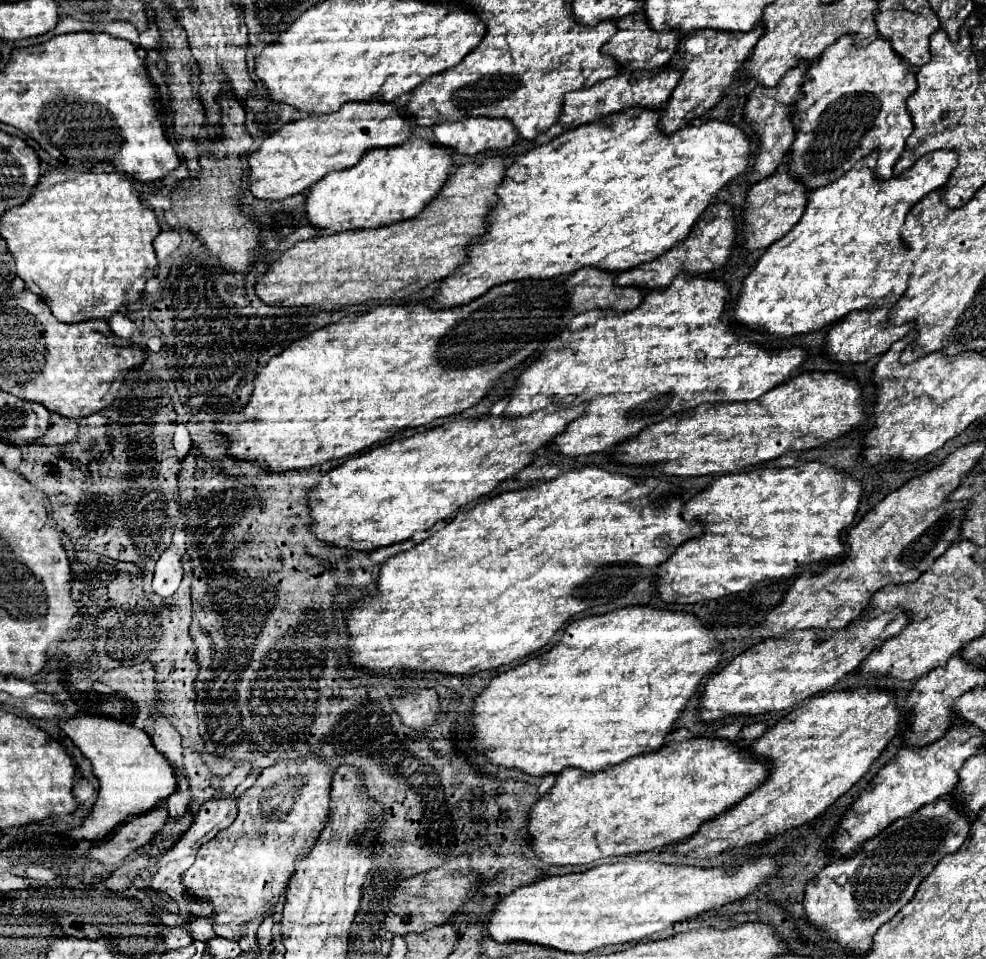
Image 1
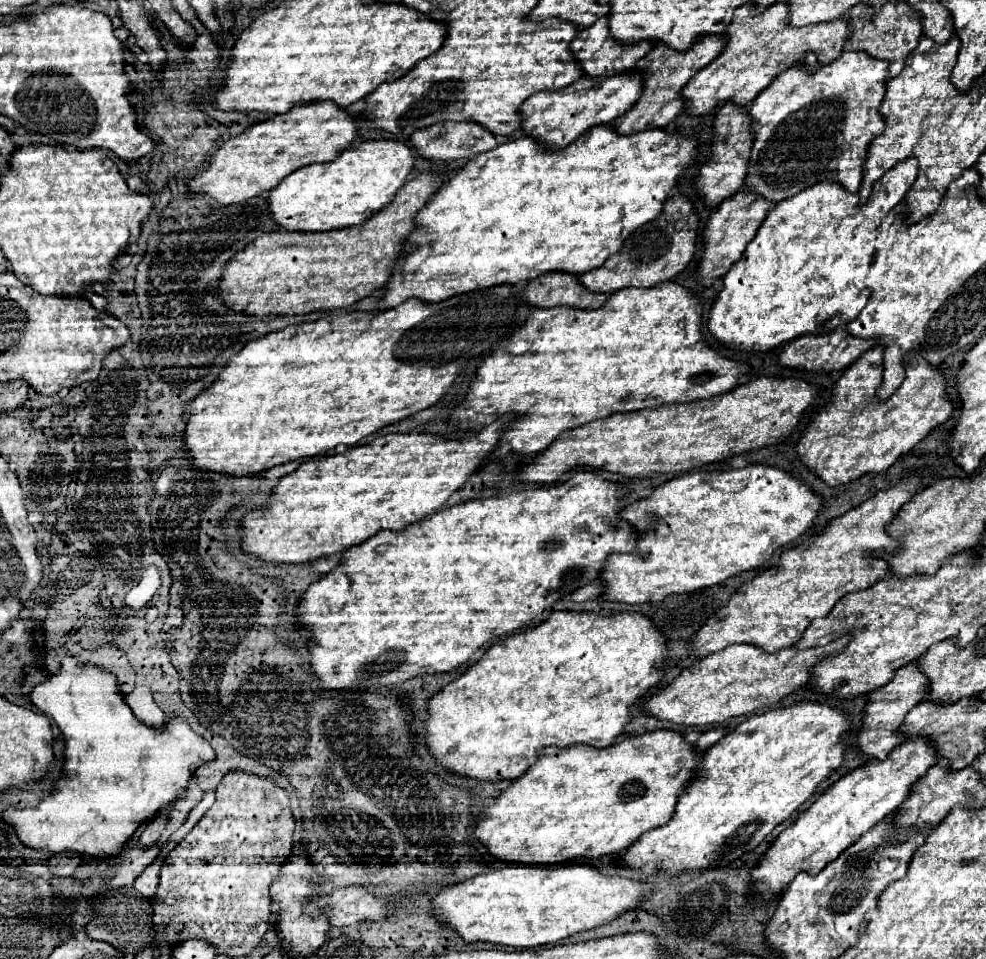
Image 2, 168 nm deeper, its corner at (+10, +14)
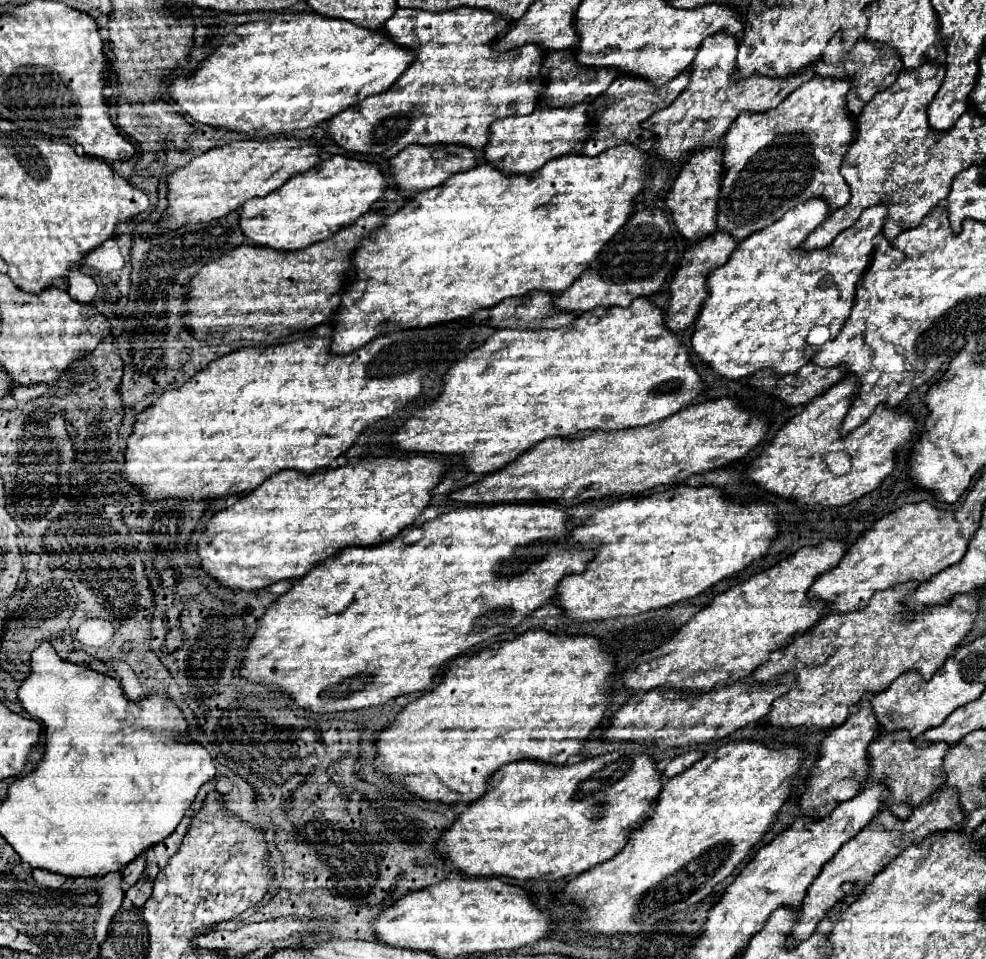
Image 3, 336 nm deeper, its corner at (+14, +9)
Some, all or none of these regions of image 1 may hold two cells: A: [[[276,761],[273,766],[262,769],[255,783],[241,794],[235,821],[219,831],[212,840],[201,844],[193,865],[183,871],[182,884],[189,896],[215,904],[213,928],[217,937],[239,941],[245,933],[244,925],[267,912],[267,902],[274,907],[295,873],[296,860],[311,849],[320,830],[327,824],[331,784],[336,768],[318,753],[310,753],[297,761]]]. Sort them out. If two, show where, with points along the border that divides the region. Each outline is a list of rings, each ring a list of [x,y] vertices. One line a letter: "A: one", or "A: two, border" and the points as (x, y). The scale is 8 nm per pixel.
A: one

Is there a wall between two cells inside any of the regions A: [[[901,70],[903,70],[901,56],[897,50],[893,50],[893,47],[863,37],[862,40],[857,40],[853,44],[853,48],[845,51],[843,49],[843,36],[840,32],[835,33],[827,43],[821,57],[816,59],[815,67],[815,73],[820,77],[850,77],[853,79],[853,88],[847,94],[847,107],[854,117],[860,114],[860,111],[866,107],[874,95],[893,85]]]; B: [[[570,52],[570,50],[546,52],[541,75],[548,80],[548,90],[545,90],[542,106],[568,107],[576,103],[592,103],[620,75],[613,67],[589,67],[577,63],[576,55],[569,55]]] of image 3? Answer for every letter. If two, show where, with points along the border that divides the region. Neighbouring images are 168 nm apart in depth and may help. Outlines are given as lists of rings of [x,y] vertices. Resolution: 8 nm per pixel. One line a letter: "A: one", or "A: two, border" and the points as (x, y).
A: one
B: one

